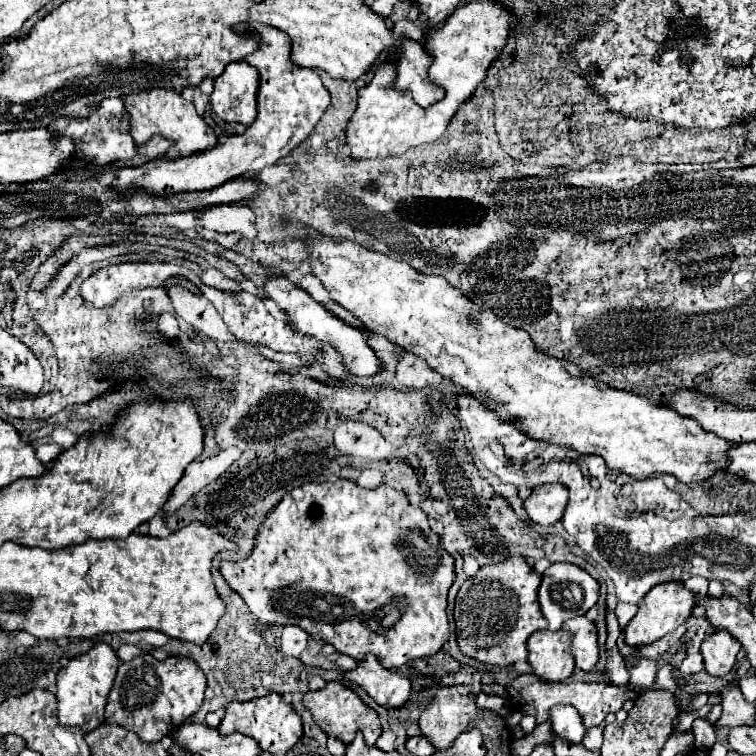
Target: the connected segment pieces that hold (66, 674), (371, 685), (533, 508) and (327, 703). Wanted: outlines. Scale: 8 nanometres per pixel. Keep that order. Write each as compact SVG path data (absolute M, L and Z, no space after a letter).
M95 643L85 655L73 657L67 667L57 673L57 709L59 723L67 727L81 727L83 733L93 731L103 723L103 709L107 703L107 693L113 687L113 679L119 667L115 651L107 643Z
M367 655L355 669L345 671L343 677L361 685L371 699L385 707L401 707L411 693L411 681L395 671L379 665L375 655Z
M545 483L531 491L525 499L525 511L537 525L553 525L563 517L567 505L567 487L561 483Z
M333 681L333 683L327 683L327 685L325 685L323 689L319 689L319 691L309 691L309 693L303 697L303 705L311 711L315 723L321 727L321 731L323 731L327 737L335 737L335 739L343 741L345 745L349 745L349 743L353 741L353 737L355 737L357 731L363 733L367 745L375 745L375 741L377 741L379 735L381 735L381 723L379 723L377 713L375 713L369 705L365 705L353 689L349 689L349 687L343 685L343 683Z

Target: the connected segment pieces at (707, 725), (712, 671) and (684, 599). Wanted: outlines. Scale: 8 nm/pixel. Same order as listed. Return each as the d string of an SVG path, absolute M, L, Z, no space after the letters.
M695 719L693 721L693 733L695 733L695 747L697 749L709 749L715 743L717 725L709 719Z
M715 631L701 643L705 671L713 677L725 677L735 667L739 651L741 645L727 631Z
M669 581L669 583L659 583L657 587L653 587L645 599L641 599L639 603L639 611L637 615L627 623L625 627L625 643L631 647L641 647L641 645L649 645L657 639L661 639L663 635L671 633L673 629L677 629L685 619L691 617L691 609L695 605L695 597L691 591L687 591L679 581Z

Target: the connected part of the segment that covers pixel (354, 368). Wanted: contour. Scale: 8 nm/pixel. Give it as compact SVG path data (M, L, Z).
M271 275L265 279L265 295L267 299L273 299L285 313L287 313L287 323L293 331L303 333L307 337L317 339L319 343L327 343L331 345L343 359L343 367L357 377L375 377L377 373L381 373L383 361L377 357L377 353L371 349L369 341L367 341L367 333L359 327L353 327L345 321L341 321L325 303L319 303L317 299L313 299L305 289L293 285L287 277L283 275Z

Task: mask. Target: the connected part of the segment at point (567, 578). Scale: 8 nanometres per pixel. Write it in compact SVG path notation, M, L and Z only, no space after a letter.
M553 563L541 577L539 585L539 605L549 621L549 629L557 631L561 625L577 615L585 615L587 609L591 609L597 603L599 597L599 583L581 567L573 563Z

